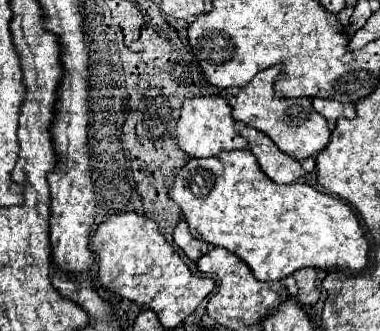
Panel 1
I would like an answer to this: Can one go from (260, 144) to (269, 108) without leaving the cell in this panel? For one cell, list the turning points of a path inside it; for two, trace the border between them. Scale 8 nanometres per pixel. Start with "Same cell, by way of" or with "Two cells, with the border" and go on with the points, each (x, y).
Two cells, with the border (237, 122), (245, 123), (250, 127), (263, 131), (284, 153), (301, 162)

